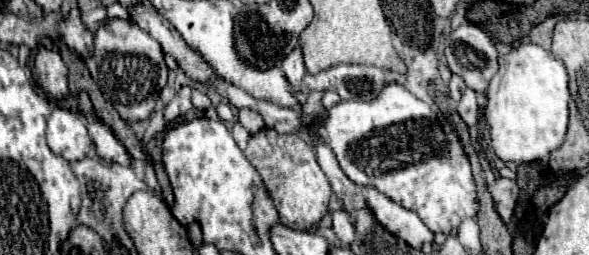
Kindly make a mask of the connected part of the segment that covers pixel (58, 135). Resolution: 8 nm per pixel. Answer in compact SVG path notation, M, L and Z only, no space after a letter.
M66 109L52 111L48 119L46 137L48 137L48 147L52 149L52 153L64 157L70 163L84 159L92 145L84 119Z

